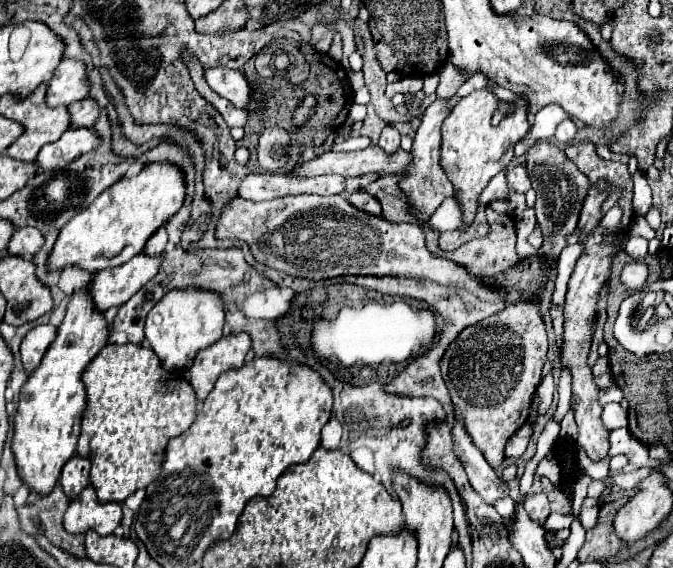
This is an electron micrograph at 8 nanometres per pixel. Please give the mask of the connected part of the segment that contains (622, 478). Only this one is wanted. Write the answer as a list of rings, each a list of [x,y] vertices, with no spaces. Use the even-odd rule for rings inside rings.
[[[642,467],[632,473],[610,473],[608,480],[612,485],[619,485],[621,488],[631,490],[646,478],[650,471],[649,467]]]

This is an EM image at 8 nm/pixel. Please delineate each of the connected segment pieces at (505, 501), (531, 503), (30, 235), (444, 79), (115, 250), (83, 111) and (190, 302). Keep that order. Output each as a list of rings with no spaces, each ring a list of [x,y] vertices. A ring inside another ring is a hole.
[[[507,496],[507,498],[501,498],[501,500],[495,500],[493,504],[491,504],[505,520],[507,520],[507,516],[513,516],[513,508],[515,508],[515,500],[511,498],[511,496]]]
[[[537,492],[537,494],[527,494],[525,498],[525,510],[529,512],[531,518],[539,520],[539,524],[543,524],[543,518],[547,518],[547,514],[551,512],[549,510],[549,500],[543,492]]]
[[[19,228],[13,232],[7,244],[7,254],[31,260],[33,252],[37,252],[41,244],[43,244],[43,238],[41,238],[41,232],[37,232],[37,228]]]
[[[447,62],[445,68],[441,70],[441,82],[437,88],[437,98],[443,100],[443,98],[453,96],[463,82],[465,82],[465,74],[459,68],[455,68],[451,62]]]
[[[167,162],[147,164],[137,176],[121,178],[117,184],[107,188],[91,206],[61,228],[47,258],[49,270],[55,272],[67,266],[79,266],[93,274],[125,264],[143,250],[153,232],[181,208],[183,200],[185,184],[181,170]]]
[[[83,98],[67,106],[71,128],[91,128],[99,116],[97,102],[91,98]]]
[[[167,292],[165,300],[149,312],[145,322],[145,338],[151,342],[151,348],[165,370],[161,382],[173,378],[173,370],[189,368],[199,350],[209,348],[223,336],[223,326],[223,304],[213,292]]]

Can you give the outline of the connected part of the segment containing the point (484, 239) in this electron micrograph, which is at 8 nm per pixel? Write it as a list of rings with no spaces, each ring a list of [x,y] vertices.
[[[487,206],[487,224],[489,224],[489,232],[485,236],[475,238],[475,240],[463,244],[455,252],[443,252],[437,246],[437,238],[439,236],[427,224],[423,224],[423,228],[427,232],[427,250],[433,256],[441,256],[441,258],[449,258],[449,260],[453,260],[457,264],[465,264],[465,270],[469,274],[487,274],[487,276],[493,276],[497,272],[503,272],[503,270],[507,270],[507,268],[511,268],[515,264],[515,240],[517,240],[515,218],[509,216],[509,214],[497,214],[495,210],[491,210],[491,206]]]

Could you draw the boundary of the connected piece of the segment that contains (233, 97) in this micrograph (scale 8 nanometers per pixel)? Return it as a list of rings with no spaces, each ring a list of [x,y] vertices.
[[[205,68],[203,74],[209,88],[227,98],[237,108],[245,108],[245,104],[249,104],[249,84],[245,84],[241,72],[229,68]]]

